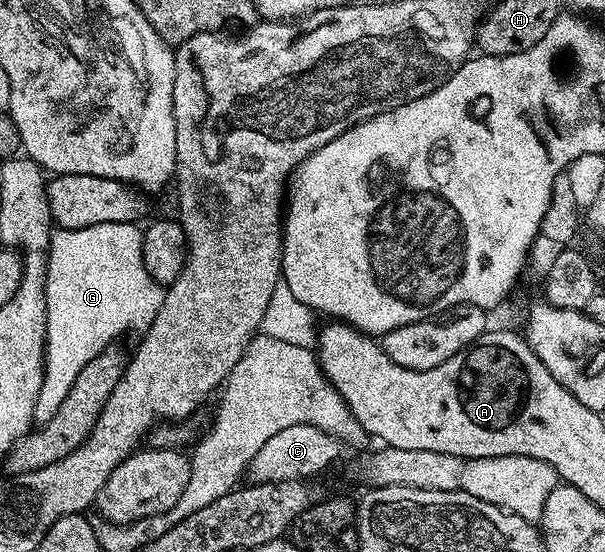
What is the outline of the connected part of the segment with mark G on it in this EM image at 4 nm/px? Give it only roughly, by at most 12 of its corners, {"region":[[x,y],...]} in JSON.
{"region":[[134,222],[57,229],[48,246],[43,424],[78,372],[165,287]]}

